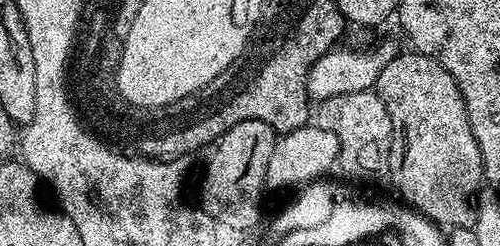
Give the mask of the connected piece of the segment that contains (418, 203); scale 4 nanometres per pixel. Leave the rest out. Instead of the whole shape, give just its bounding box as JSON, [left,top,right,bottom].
[374,50,484,229]

